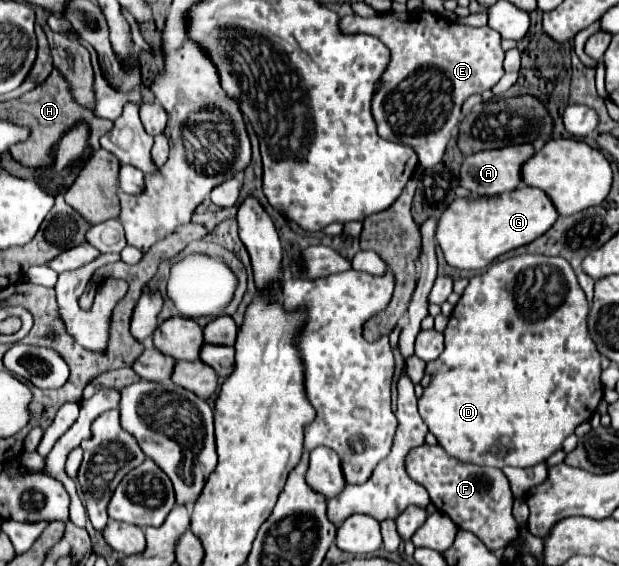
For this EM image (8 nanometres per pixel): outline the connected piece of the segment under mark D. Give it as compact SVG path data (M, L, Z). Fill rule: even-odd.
M522 254L512 256L500 262L494 262L486 272L472 276L470 284L466 286L464 294L460 296L458 304L454 306L448 326L444 330L444 352L426 364L426 374L430 376L428 388L424 388L422 398L418 400L418 410L430 432L436 436L438 444L456 460L460 462L472 462L478 466L534 466L538 462L544 462L550 454L562 448L562 442L566 436L574 432L574 428L594 414L598 402L602 400L602 382L600 382L600 352L596 350L596 344L588 336L588 310L590 304L586 300L586 294L582 292L576 274L572 266L564 258L550 258L542 254Z

